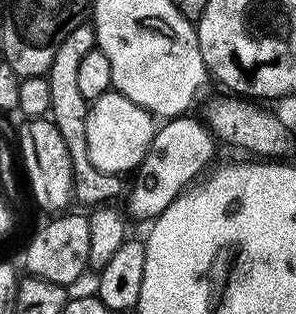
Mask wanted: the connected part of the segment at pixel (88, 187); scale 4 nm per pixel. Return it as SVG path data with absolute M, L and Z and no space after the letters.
M82 25L71 29L71 33L67 33L67 37L63 41L63 45L59 45L59 49L55 49L55 57L51 61L47 78L49 88L51 89L51 105L49 106L49 115L53 124L59 129L59 137L63 137L63 141L67 145L67 153L69 154L69 165L73 168L73 182L71 184L71 195L74 200L77 199L81 203L86 203L86 208L92 209L98 205L108 204L117 194L122 194L122 180L115 175L104 175L103 172L97 171L95 165L91 165L91 157L87 153L87 117L89 116L90 100L83 97L82 91L79 90L78 70L79 64L83 62L83 57L87 57L87 53L91 53L97 46L97 38L93 32L92 26Z

